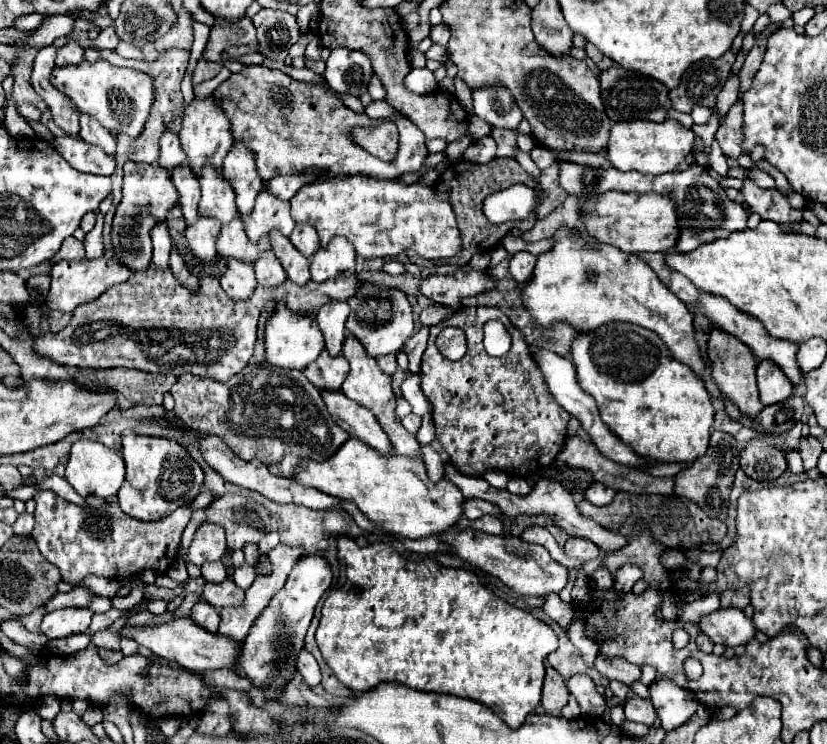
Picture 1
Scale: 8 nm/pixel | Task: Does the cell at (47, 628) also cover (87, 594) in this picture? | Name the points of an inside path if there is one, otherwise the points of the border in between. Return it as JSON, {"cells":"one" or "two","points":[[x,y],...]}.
{"cells":"two","points":[[47,612],[65,608],[88,607]]}

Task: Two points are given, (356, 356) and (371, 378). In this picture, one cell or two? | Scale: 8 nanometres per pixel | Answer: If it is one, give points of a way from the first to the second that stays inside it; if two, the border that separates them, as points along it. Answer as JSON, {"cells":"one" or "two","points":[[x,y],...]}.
{"cells":"one","points":[[368,373]]}

